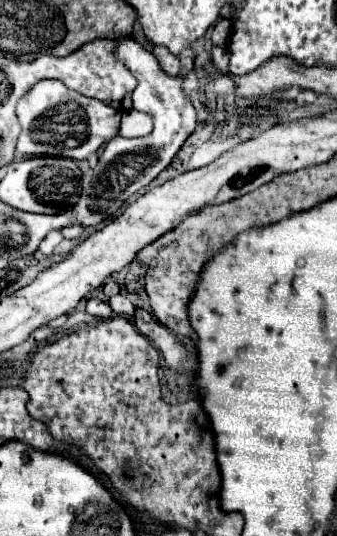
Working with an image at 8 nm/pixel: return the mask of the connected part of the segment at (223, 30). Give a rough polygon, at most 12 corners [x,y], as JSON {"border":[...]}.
{"border":[[220,19],[212,31],[212,43],[228,45],[232,21]]}

